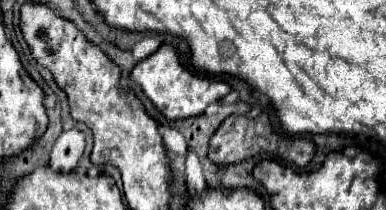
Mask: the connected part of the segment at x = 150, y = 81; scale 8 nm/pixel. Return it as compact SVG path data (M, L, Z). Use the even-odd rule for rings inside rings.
M160 46L154 54L150 54L148 58L144 58L142 62L138 62L130 74L130 80L140 84L144 94L154 102L154 106L170 120L178 120L178 118L192 118L192 116L200 116L204 114L204 110L218 102L220 98L224 98L232 88L230 84L222 82L222 80L214 80L214 78L204 78L204 76L196 76L190 70L186 70L180 62L180 56L176 52L174 46Z

